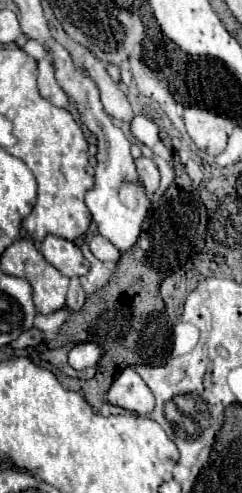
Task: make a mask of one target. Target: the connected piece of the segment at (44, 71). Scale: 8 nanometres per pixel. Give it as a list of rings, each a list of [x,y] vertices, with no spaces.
[[[46,58],[38,62],[38,88],[44,98],[48,98],[56,106],[68,106],[68,96],[60,88],[54,76],[54,64]]]

